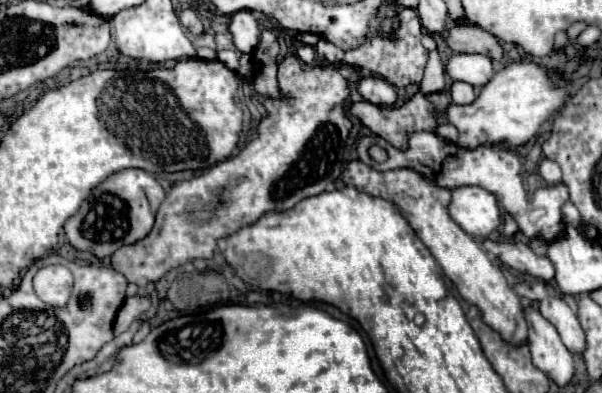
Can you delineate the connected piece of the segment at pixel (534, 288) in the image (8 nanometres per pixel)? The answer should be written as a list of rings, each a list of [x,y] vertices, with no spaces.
[[[537,281],[529,287],[513,287],[519,297],[525,299],[537,299],[541,303],[539,313],[557,329],[561,335],[563,345],[571,353],[583,353],[585,351],[585,331],[579,325],[577,315],[569,309],[569,305],[555,293],[555,289],[543,281]]]

